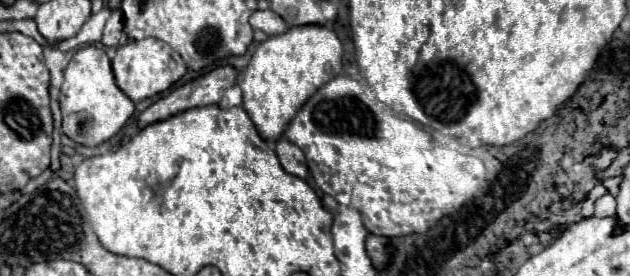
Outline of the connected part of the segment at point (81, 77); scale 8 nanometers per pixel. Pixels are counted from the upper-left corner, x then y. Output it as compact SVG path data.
M86 46L80 48L64 70L64 84L60 88L62 130L64 134L84 146L100 146L110 140L134 114L134 102L116 86L110 58L104 50Z

